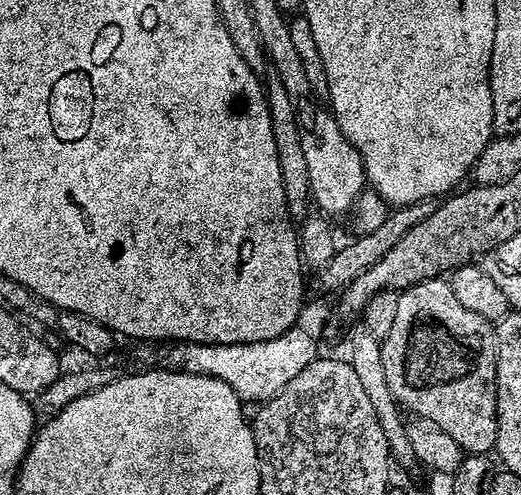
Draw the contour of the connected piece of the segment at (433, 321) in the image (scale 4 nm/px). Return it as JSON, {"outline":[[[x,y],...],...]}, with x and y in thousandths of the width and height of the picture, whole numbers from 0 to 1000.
{"outline":[[[843,558],[823,562],[812,570],[800,570],[777,580],[766,592],[760,606],[760,640],[752,653],[752,665],[745,669],[745,679],[731,685],[733,717],[737,719],[737,762],[745,766],[745,784],[752,784],[752,800],[764,812],[766,822],[789,828],[787,836],[833,848],[860,879],[875,889],[875,897],[894,917],[939,919],[952,903],[952,873],[956,871],[956,786],[952,784],[952,719],[956,717],[956,689],[948,677],[952,659],[942,644],[921,638],[921,630],[904,630],[900,622],[891,622],[883,606],[875,606],[875,590],[868,590],[862,568],[854,560]]]}

